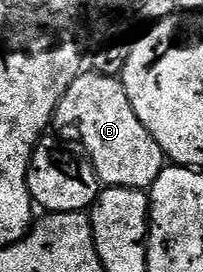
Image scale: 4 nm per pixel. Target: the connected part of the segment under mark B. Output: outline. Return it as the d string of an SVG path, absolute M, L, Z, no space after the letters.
M83 72L64 92L53 121L62 126L71 126L78 133L77 141L98 173L103 187L119 186L133 190L146 190L153 186L160 172L168 164L166 153L152 140L148 128L140 124L140 116L132 112L128 104L128 92L124 92L118 78L103 74Z

